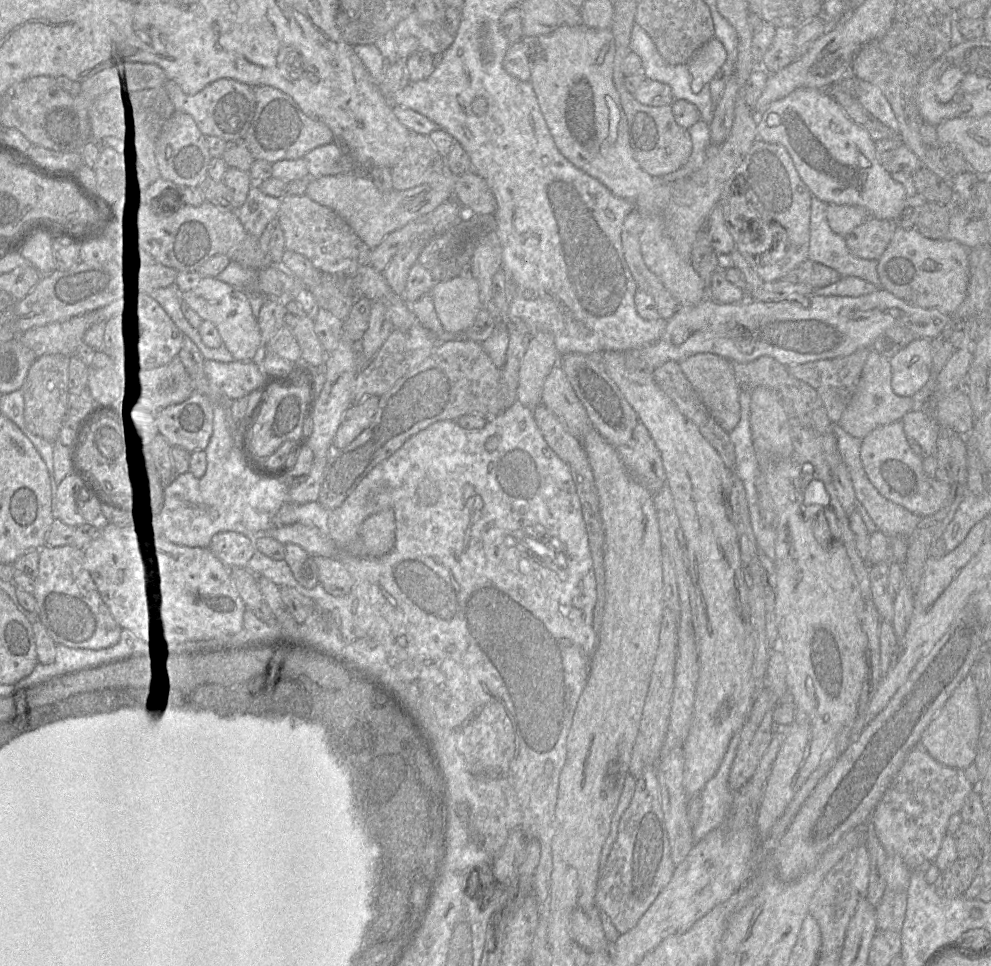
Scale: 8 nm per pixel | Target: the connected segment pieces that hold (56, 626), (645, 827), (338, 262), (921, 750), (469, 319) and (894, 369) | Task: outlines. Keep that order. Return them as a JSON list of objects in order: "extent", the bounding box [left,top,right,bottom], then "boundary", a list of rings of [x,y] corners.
[{"extent":[33,545,122,650],"boundary":[[[73,545],[39,549],[38,572],[33,596],[37,618],[56,645],[100,650],[117,644],[122,628],[112,616],[84,566],[84,552]]]},{"extent":[595,768,676,935],"boundary":[[[655,768],[646,769],[641,777],[637,778],[634,794],[631,802],[623,813],[617,838],[607,858],[606,864],[599,872],[597,889],[595,894],[595,906],[609,917],[611,923],[620,935],[632,930],[652,905],[660,892],[669,883],[676,865],[671,859],[668,833],[665,826],[659,783]]]},{"extent":[277,194,371,275],"boundary":[[[285,194],[282,197],[277,216],[277,225],[284,233],[285,249],[302,254],[317,270],[323,273],[352,275],[360,266],[369,264],[371,249],[334,210],[313,201],[306,194]]]},{"extent":[870,742,975,871],"boundary":[[[920,742],[914,746],[870,816],[875,834],[887,856],[898,855],[910,869],[927,871],[939,853],[950,817],[960,813],[967,796],[974,790],[975,786],[968,780],[964,770],[941,764]]]},{"extent":[430,274,483,335],"boundary":[[[467,274],[434,283],[430,296],[441,325],[452,334],[464,335],[483,309],[478,283]]]},{"extent":[889,338,931,397],"boundary":[[[916,338],[889,361],[893,392],[901,397],[912,397],[931,376],[931,340]]]}]

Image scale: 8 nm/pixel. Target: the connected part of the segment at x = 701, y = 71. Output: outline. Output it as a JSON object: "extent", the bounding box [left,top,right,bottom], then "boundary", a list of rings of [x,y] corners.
{"extent":[686,38,727,93],"boundary":[[[717,38],[705,43],[686,64],[692,76],[691,89],[699,93],[709,83],[727,59],[727,51]]]}

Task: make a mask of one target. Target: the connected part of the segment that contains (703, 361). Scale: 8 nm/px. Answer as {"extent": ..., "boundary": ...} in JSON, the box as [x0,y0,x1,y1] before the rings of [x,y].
{"extent":[678,353,742,433],"boundary":[[[698,353],[678,363],[710,415],[724,431],[730,433],[740,420],[739,396],[742,389],[735,377],[733,363],[711,353]]]}

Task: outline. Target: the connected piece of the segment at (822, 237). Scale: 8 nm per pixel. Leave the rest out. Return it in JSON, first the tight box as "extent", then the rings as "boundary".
{"extent":[808,195,881,288],"boundary":[[[812,195],[808,259],[836,270],[842,277],[858,277],[881,288],[877,260],[862,259],[850,252],[845,237],[830,228],[827,206]]]}

